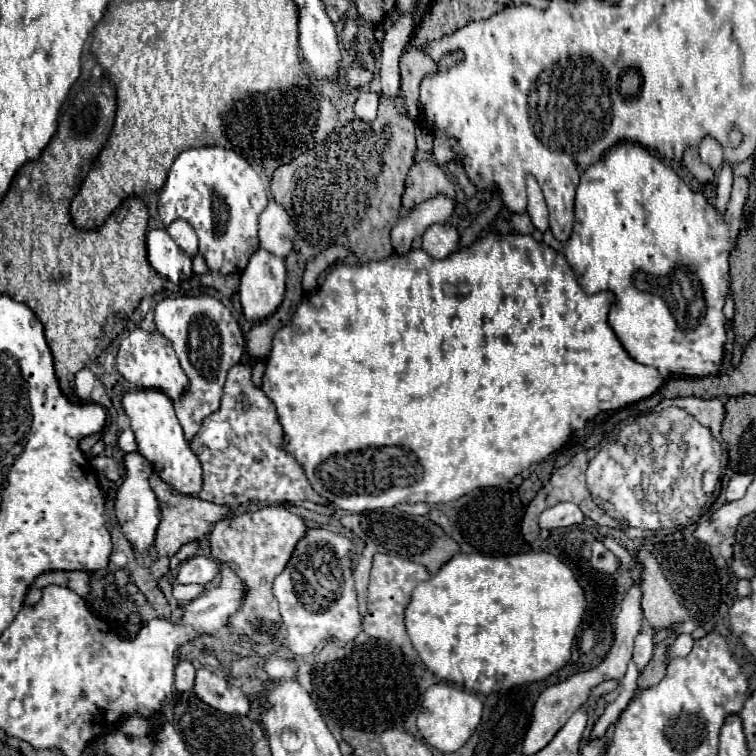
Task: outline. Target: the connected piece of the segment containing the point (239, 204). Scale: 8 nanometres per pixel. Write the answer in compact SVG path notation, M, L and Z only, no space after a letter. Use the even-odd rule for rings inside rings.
M221 146L191 148L177 156L169 178L159 194L159 216L167 224L177 218L187 220L199 236L199 254L205 256L209 270L223 274L241 272L251 254L259 248L257 222L265 210L269 194L263 180L235 150Z

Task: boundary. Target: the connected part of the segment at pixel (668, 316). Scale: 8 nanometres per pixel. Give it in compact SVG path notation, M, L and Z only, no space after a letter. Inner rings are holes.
M619 142L581 174L569 240L559 242L547 230L543 242L565 254L579 286L587 294L603 290L615 294L609 324L635 362L655 366L663 378L711 376L721 370L723 362L723 342L727 338L723 328L723 304L729 292L729 252L735 248L737 234L744 226L743 206L748 189L748 178L734 178L729 206L721 214L701 192L693 192L677 172L657 156L649 154L639 144ZM693 274L701 276L701 296L695 296L699 288L693 284Z

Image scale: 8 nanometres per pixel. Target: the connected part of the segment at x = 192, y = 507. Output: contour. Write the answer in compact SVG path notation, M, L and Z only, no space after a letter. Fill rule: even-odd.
M151 474L149 482L151 482L151 488L155 490L155 496L157 496L159 508L161 508L161 520L159 520L157 534L155 534L155 550L159 556L173 556L185 542L195 540L195 538L205 538L217 520L229 516L227 506L217 506L217 504L205 502L197 496L175 494L173 488L169 484L165 484L157 474Z

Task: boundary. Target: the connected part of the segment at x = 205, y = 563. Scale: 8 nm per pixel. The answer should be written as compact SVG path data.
M191 556L179 564L175 580L179 584L207 584L217 576L217 562L211 556Z

